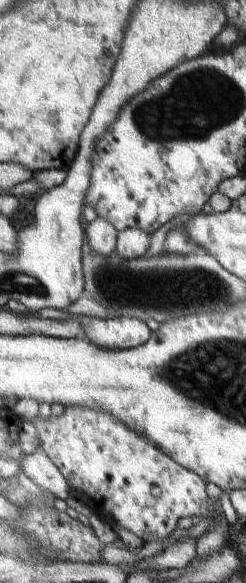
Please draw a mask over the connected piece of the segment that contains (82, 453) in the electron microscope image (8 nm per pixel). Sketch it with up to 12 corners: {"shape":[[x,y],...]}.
{"shape":[[105,409],[31,421],[117,531],[164,543],[205,481]]}

